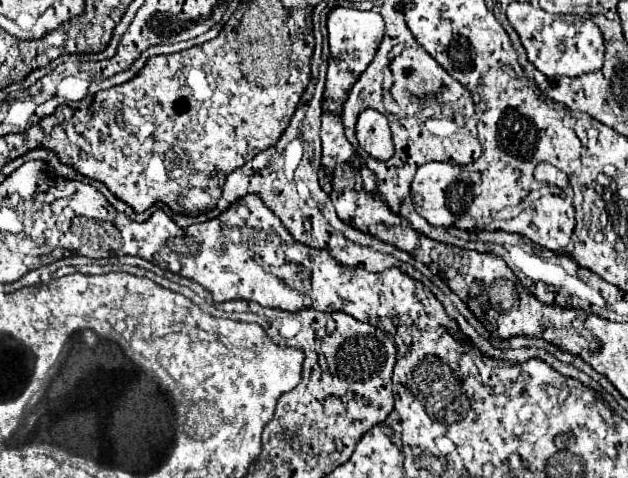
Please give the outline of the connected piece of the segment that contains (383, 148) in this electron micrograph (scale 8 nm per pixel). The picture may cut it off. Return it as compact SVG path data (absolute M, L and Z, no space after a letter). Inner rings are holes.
M365 109L357 119L357 141L375 159L385 161L394 155L395 148L389 121L375 109Z

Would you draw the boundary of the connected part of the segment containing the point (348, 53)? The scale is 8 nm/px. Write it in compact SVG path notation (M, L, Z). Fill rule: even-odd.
M335 7L327 17L327 31L329 31L329 69L327 69L327 81L325 81L325 101L323 105L329 107L329 103L339 103L335 97L343 97L353 83L359 79L359 75L367 69L367 65L373 61L373 55L383 39L385 23L379 13L375 11L357 11L347 7Z

